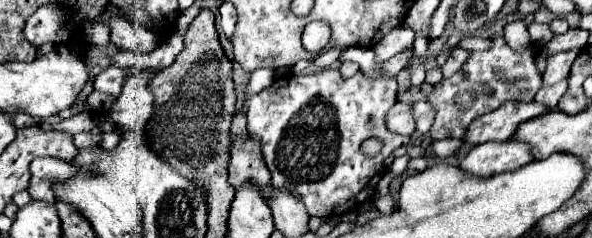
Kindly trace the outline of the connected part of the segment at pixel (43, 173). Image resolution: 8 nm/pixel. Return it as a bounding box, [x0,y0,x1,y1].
[30,157,82,203]

